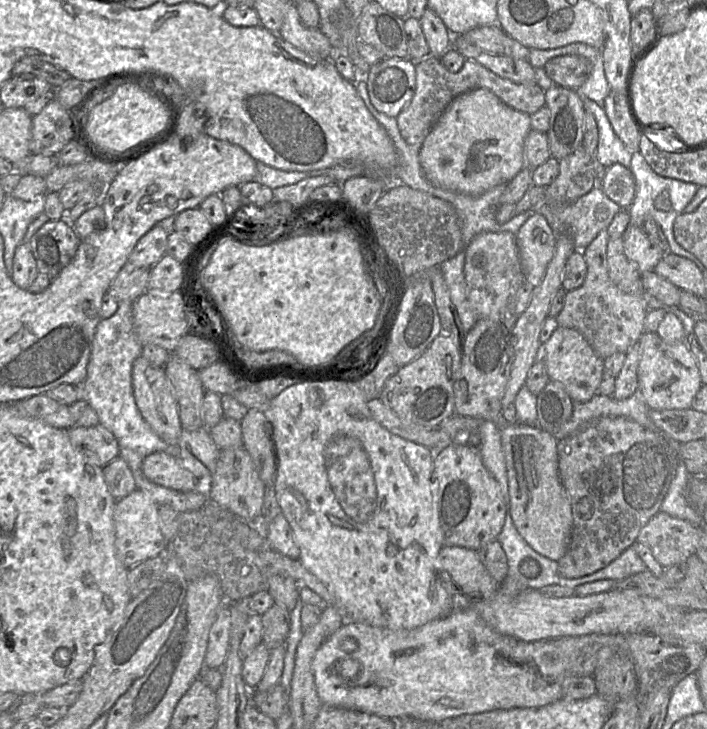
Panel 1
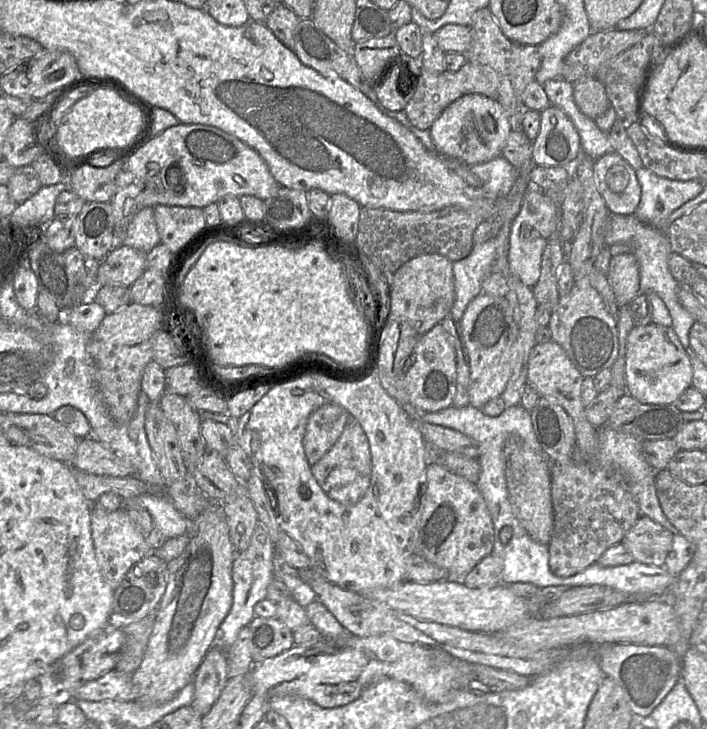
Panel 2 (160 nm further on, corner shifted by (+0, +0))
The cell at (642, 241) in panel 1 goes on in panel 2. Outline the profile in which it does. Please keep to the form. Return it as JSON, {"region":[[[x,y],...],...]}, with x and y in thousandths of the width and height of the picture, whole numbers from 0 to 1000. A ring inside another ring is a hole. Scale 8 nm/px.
{"region":[[[894,347],[866,353],[859,374],[874,422],[888,418],[905,401],[904,362]]]}

